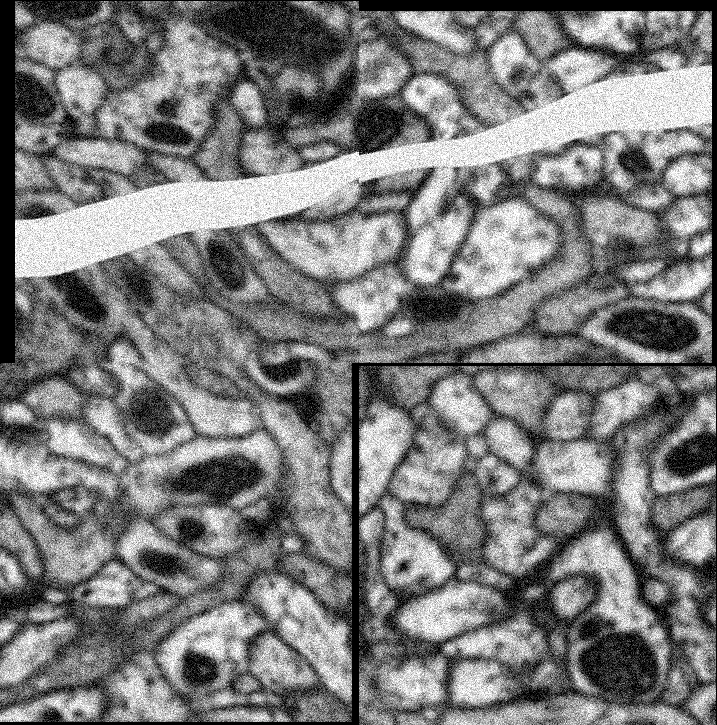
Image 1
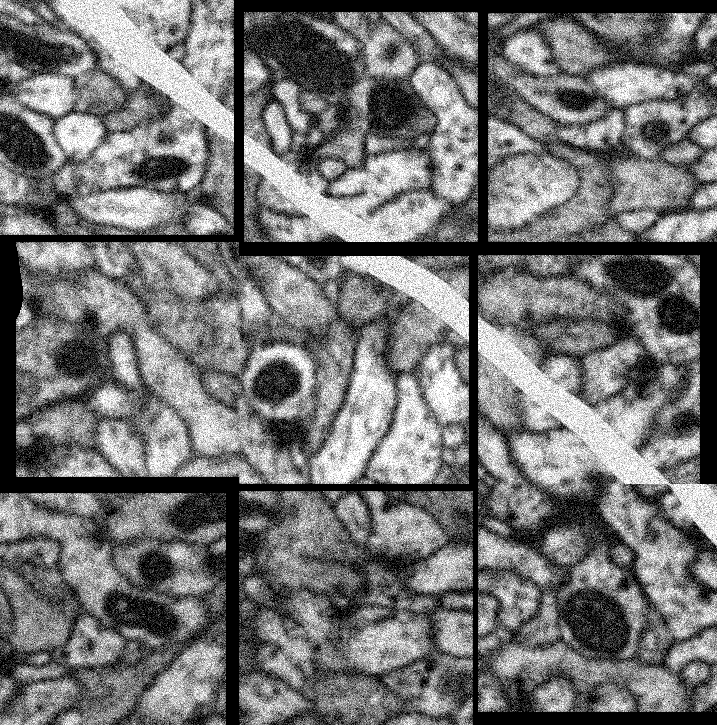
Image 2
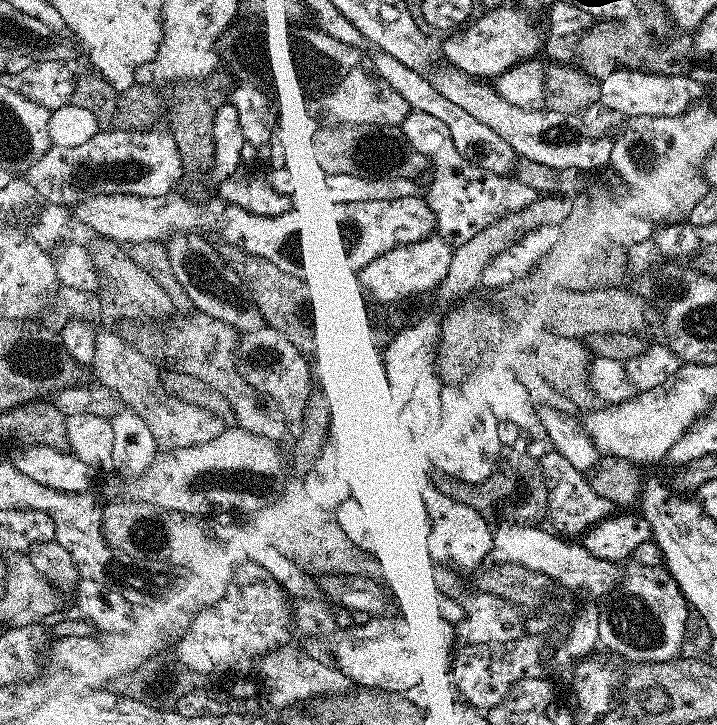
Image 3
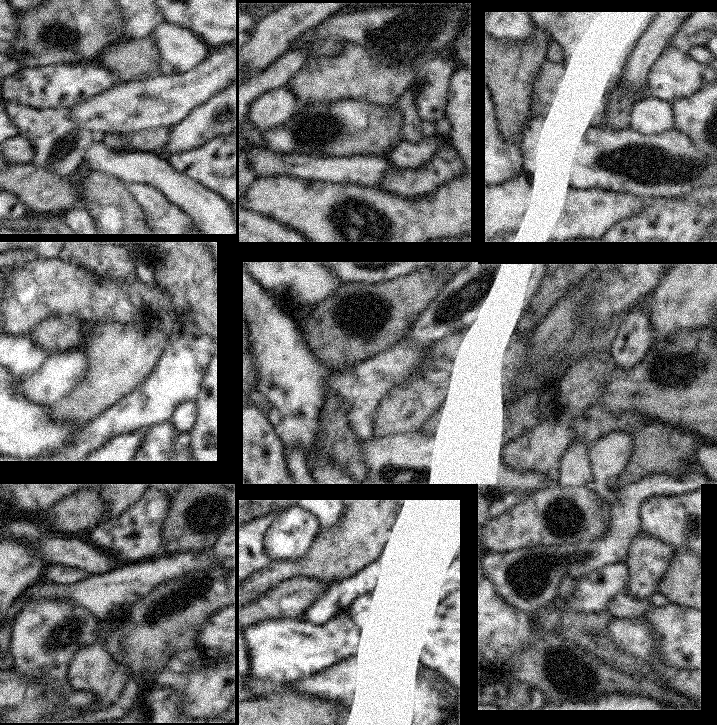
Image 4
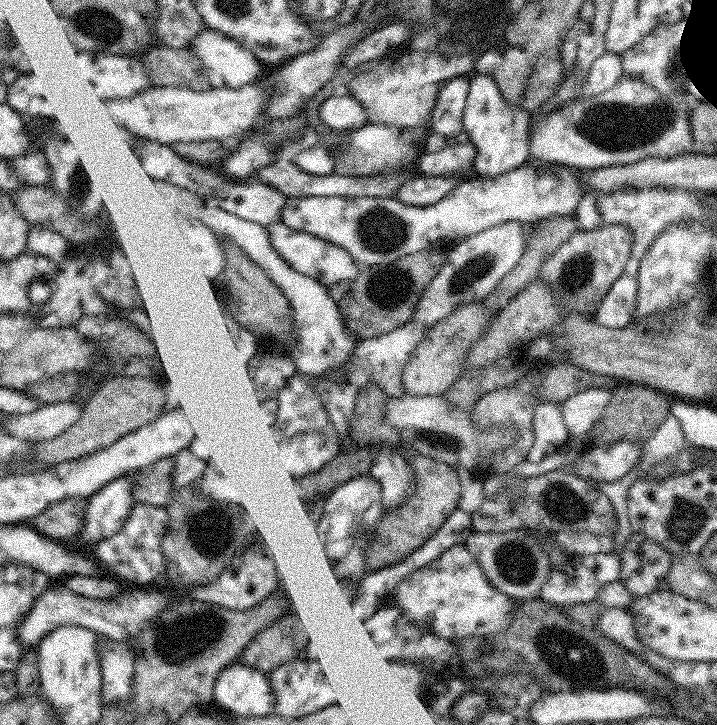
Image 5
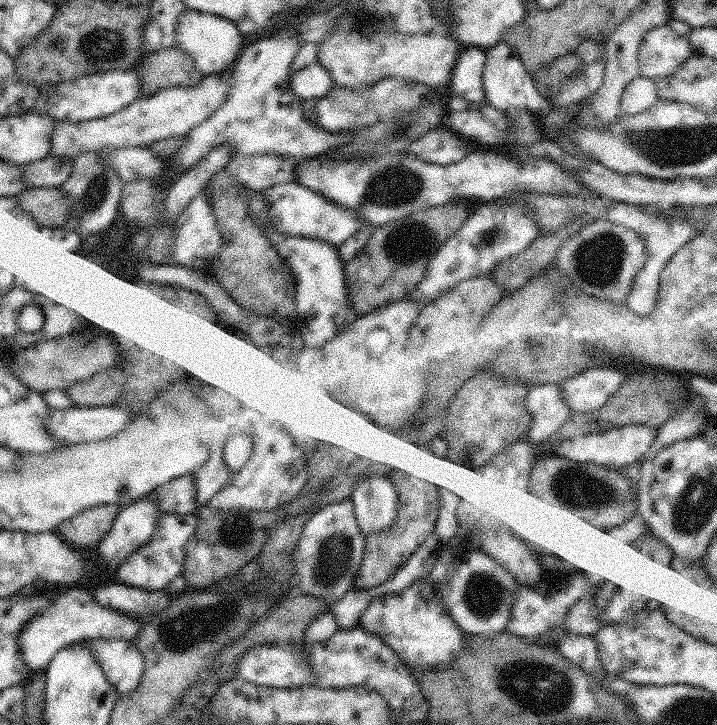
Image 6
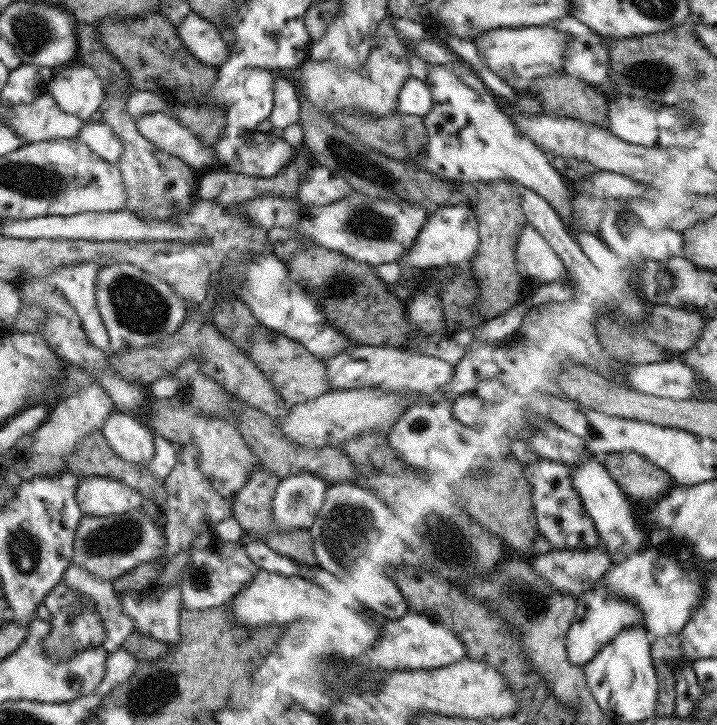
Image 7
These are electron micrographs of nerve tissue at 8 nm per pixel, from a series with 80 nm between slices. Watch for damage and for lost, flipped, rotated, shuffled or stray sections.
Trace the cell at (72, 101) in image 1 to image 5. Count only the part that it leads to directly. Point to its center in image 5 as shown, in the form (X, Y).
(602, 74)

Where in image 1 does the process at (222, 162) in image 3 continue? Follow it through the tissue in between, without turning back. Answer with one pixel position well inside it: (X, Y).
(247, 97)

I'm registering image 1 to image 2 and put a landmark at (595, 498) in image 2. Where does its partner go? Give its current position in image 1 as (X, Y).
(614, 532)

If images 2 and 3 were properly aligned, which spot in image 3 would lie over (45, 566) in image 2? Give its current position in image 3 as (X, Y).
(45, 533)

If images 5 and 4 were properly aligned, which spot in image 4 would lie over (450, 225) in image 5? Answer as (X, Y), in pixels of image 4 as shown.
(434, 230)

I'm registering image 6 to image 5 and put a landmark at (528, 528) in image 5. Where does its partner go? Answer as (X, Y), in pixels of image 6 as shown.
(502, 547)

